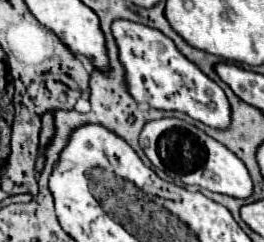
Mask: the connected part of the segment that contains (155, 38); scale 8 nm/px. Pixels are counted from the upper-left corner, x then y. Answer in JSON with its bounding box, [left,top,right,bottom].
[111,20,231,128]

